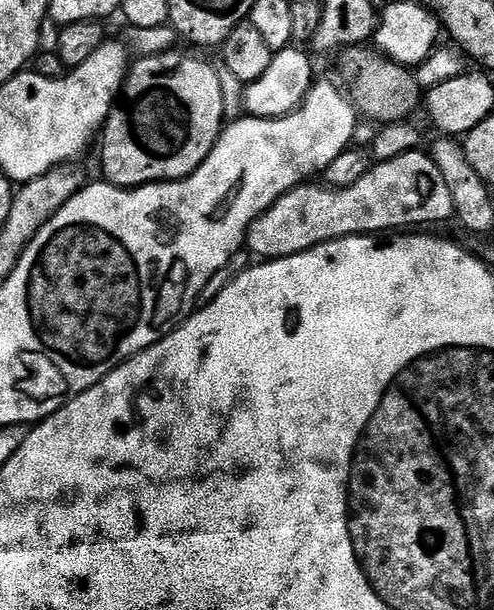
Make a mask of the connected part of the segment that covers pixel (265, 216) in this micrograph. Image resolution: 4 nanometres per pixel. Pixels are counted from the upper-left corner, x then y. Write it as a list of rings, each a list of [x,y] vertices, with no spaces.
[[[412,151],[403,153],[397,159],[389,159],[388,161],[381,161],[372,164],[372,169],[368,173],[363,173],[356,179],[352,185],[347,185],[344,189],[326,189],[323,185],[311,185],[315,183],[304,183],[299,185],[296,189],[290,189],[285,195],[281,195],[274,201],[271,206],[263,213],[256,217],[255,222],[247,228],[247,239],[245,242],[246,248],[252,254],[256,253],[256,258],[259,259],[274,259],[277,257],[292,257],[298,253],[304,253],[312,249],[314,245],[323,245],[327,241],[336,241],[342,237],[358,237],[360,235],[383,235],[388,231],[407,231],[412,227],[431,227],[427,225],[435,225],[438,221],[451,221],[455,215],[455,208],[453,207],[453,195],[449,195],[449,186],[445,184],[445,178],[441,176],[441,171],[437,171],[437,163],[423,151]]]

